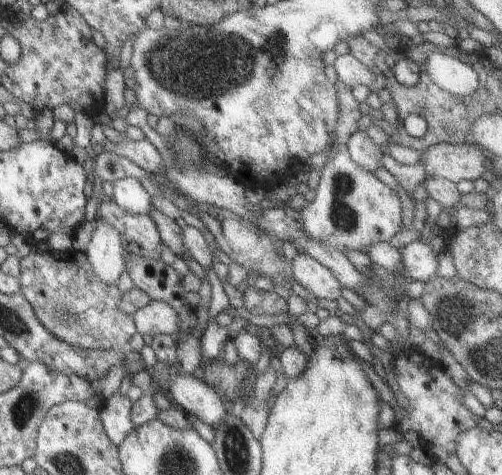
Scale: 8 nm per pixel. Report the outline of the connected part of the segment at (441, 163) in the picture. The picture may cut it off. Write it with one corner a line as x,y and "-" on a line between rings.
449,143
435,144
420,151
422,157
419,159
424,172
424,179
434,177
434,179
446,179
456,184
460,180
469,180
473,182
480,178
484,173
484,163
486,157
483,151
478,147
468,143
460,143
458,145
450,145

